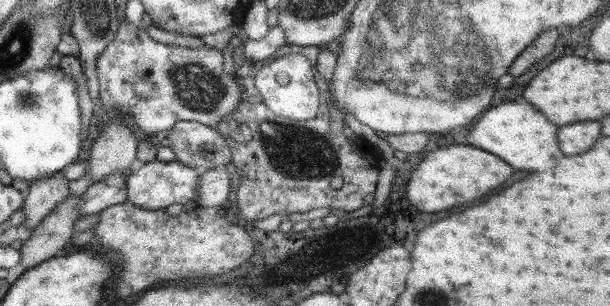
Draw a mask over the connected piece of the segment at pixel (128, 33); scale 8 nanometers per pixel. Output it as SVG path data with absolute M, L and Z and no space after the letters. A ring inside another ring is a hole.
M123 19L123 22L117 26L117 34L113 38L112 41L106 45L104 51L98 55L97 60L95 61L95 70L96 70L96 78L98 78L99 84L99 102L102 106L106 106L110 112L120 112L118 116L122 116L122 118L126 118L130 124L134 124L140 132L144 132L144 134L154 134L156 132L168 132L173 126L175 122L178 121L186 121L186 122L198 122L200 124L204 124L206 126L213 127L214 124L220 122L221 118L224 115L230 113L232 109L236 108L238 105L238 101L240 101L240 84L238 84L238 76L234 75L234 72L228 74L222 70L222 53L215 48L210 48L203 44L202 46L198 46L198 48L184 48L176 45L163 45L157 42L154 42L144 30L141 30L138 27L132 25L132 23ZM134 77L138 77L138 79L148 79L152 83L152 94L150 96L146 96L146 98L138 98L136 93L134 92L134 88L132 88L132 80Z

